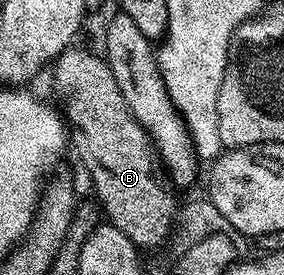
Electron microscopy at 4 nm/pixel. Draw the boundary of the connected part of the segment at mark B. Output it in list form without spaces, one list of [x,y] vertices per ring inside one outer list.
[[[79,45],[67,47],[60,56],[54,61],[54,68],[56,67],[56,87],[64,94],[64,107],[62,106],[62,115],[70,128],[70,143],[74,148],[76,147],[76,155],[80,158],[82,166],[88,170],[88,175],[92,178],[92,187],[96,190],[96,199],[100,202],[98,204],[99,210],[102,212],[103,218],[112,226],[122,229],[122,233],[126,233],[126,237],[130,237],[130,241],[134,246],[141,249],[147,247],[160,247],[168,239],[168,234],[173,234],[174,224],[178,219],[178,204],[176,205],[177,192],[170,186],[169,180],[166,178],[165,172],[162,170],[162,164],[157,156],[155,147],[152,146],[152,139],[146,133],[146,129],[142,129],[142,125],[134,117],[134,113],[130,113],[130,109],[126,105],[126,97],[122,97],[122,89],[118,89],[118,81],[114,81],[114,73],[110,69],[108,60],[103,57],[91,55],[88,51],[83,51]]]

